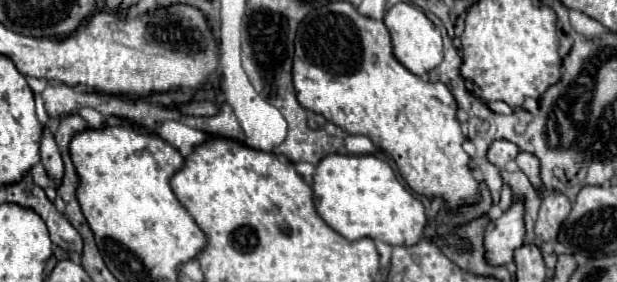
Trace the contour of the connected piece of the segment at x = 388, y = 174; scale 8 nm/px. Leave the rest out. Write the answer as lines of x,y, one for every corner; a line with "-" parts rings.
331,153
317,163
313,175
313,203
321,219
341,233
349,241
357,241
363,237
371,237
377,241
385,241
389,245
415,245
423,237
423,227
427,223
425,209
413,193
399,183
395,171
387,161
375,155
339,155

